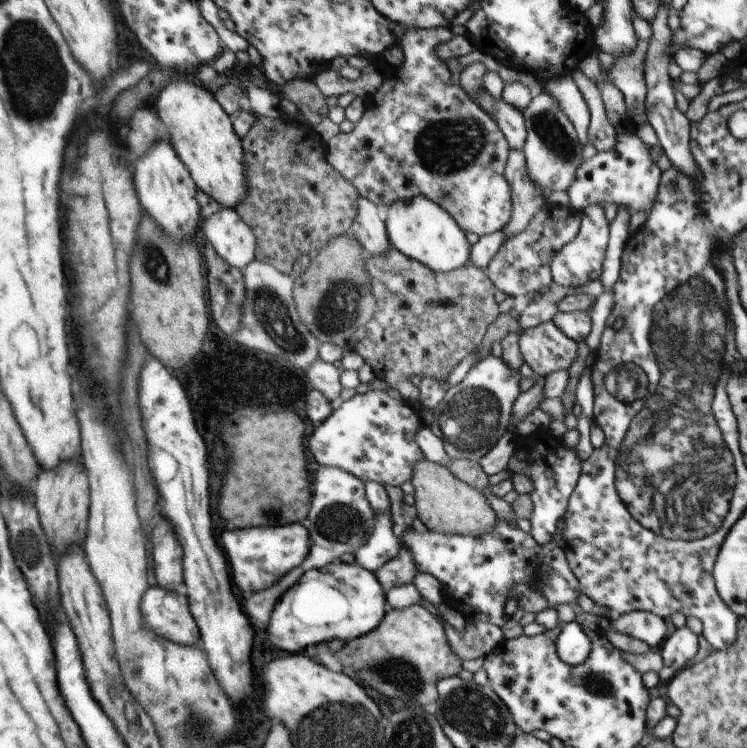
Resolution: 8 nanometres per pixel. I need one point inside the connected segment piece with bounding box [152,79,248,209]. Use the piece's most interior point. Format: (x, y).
(203, 136)

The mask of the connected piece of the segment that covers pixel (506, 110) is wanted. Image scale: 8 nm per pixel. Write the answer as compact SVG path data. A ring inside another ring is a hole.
M480 88L476 102L496 121L506 140L508 140L510 149L523 150L527 140L527 128L523 111L510 106L502 98L494 100L492 94L486 92L483 88Z

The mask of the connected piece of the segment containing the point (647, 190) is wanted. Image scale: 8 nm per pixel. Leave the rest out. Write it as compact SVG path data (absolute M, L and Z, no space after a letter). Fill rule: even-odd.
M634 132L618 133L614 148L610 148L608 152L596 153L576 170L574 184L570 184L567 192L570 206L577 211L583 211L590 205L617 204L627 207L632 214L642 210L649 215L654 208L660 176L663 173L652 159L650 150L652 150L652 146L644 144L638 138L638 134Z

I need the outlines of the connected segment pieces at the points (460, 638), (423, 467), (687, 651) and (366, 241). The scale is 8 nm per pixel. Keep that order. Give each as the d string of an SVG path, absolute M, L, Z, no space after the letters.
M442 621L451 649L462 660L484 658L503 643L502 628L486 621L468 622L462 632Z
M426 458L420 460L416 464L411 483L414 486L417 517L430 532L480 538L490 532L498 520L484 493L456 478L448 467L434 464Z
M686 626L677 629L672 628L657 651L662 656L663 664L662 670L658 672L660 682L655 689L655 694L659 693L669 680L672 680L696 656L698 637Z
M364 196L356 202L356 218L351 235L371 256L382 256L391 246L385 222L378 217L378 208Z

